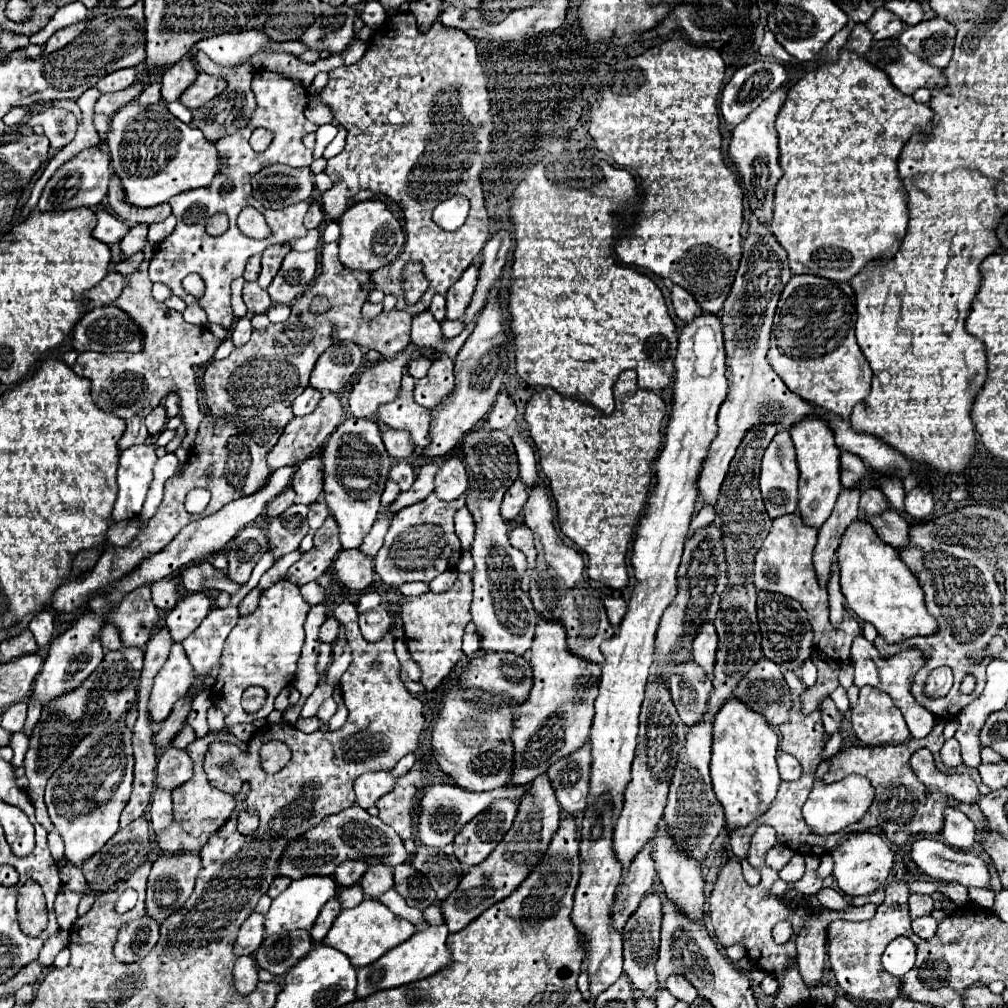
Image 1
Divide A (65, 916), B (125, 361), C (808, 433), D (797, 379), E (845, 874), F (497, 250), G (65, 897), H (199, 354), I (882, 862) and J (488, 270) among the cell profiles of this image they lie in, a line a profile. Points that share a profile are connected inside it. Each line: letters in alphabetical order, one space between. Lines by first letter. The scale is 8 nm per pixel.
A G
B H
C
D
E I
F J

